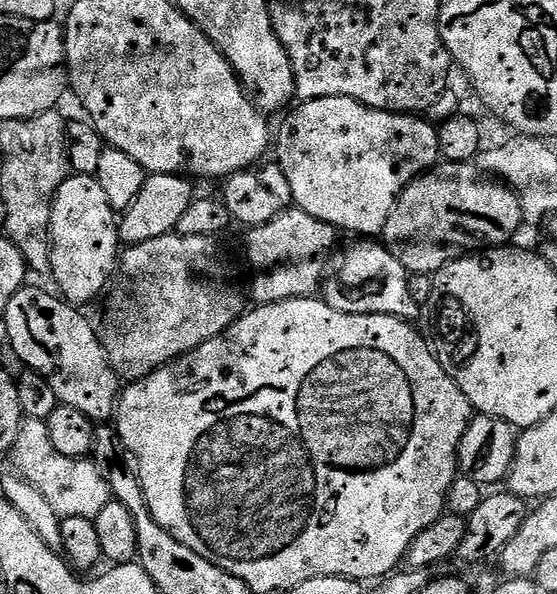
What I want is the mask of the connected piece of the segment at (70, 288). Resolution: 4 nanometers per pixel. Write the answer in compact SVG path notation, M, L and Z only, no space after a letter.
M69 175L62 182L52 207L52 271L51 279L56 279L59 295L73 306L85 306L108 284L112 272L117 271L122 256L118 214L110 206L102 186L98 186L95 176Z

